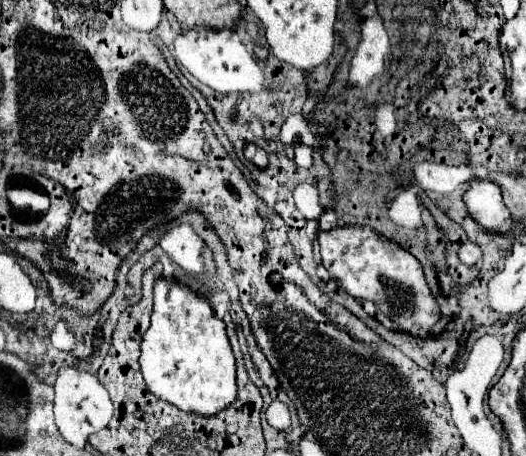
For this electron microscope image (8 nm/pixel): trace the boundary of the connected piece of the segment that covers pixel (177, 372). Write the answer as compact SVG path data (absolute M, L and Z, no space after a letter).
M155 279L151 325L141 341L141 373L147 389L181 411L213 415L237 399L235 357L227 329L215 317L209 297L179 279Z

